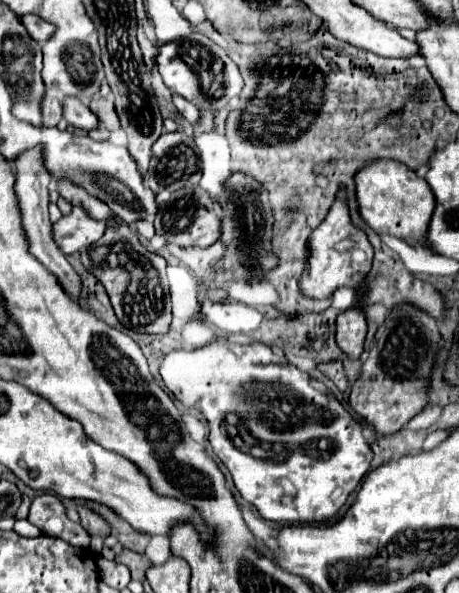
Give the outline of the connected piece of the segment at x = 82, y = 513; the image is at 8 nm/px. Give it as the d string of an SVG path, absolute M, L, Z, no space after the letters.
M77 505L77 511L79 511L79 517L81 517L79 523L83 525L83 529L85 529L91 537L101 537L101 539L109 537L111 527L105 523L103 517L95 515L91 509L87 509L87 507L83 507L83 505Z

